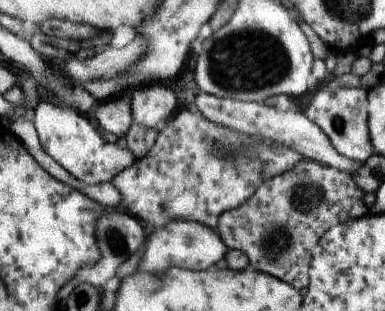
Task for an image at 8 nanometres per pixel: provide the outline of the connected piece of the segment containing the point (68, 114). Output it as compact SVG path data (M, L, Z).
M38 100L34 109L33 123L42 148L80 183L95 185L110 182L136 160L126 147L104 141L101 137L102 131L94 120L74 108Z

